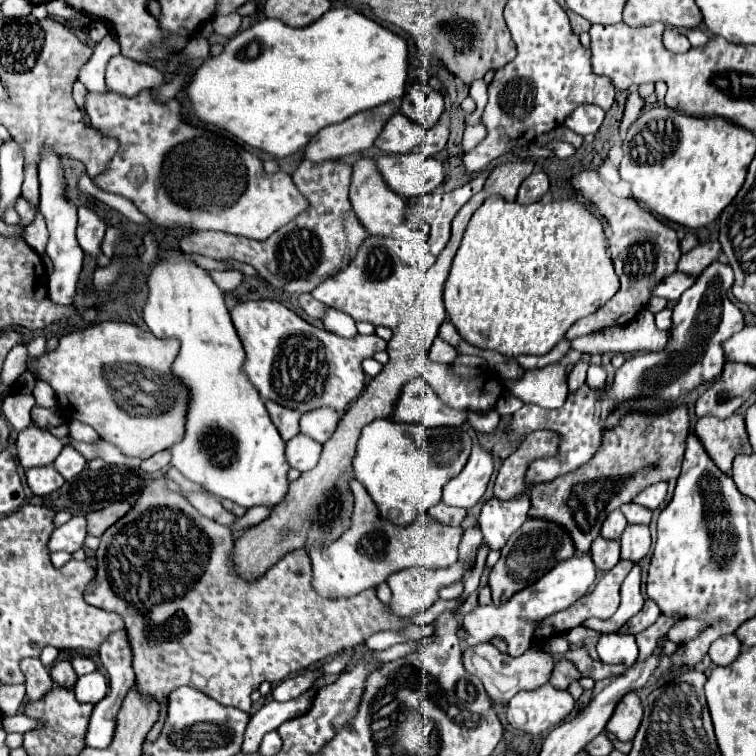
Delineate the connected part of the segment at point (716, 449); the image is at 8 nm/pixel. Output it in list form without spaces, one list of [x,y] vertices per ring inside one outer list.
[[[732,414],[730,418],[724,420],[714,416],[704,416],[698,420],[694,432],[702,438],[708,456],[724,474],[730,474],[732,460],[736,454],[752,452],[744,426],[744,416],[740,414]]]

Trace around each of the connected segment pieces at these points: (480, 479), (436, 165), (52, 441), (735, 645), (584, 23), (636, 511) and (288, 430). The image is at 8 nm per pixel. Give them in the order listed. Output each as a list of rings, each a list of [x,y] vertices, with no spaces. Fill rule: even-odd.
[[[474,444],[464,470],[450,482],[446,482],[442,500],[448,502],[450,506],[472,508],[482,498],[492,472],[494,472],[492,454],[484,450],[480,444]]]
[[[420,150],[396,156],[380,156],[376,158],[376,166],[386,184],[404,198],[430,194],[444,182],[442,162],[436,158],[424,158]]]
[[[34,424],[20,432],[20,464],[24,468],[52,464],[62,452],[64,442]]]
[[[734,634],[716,638],[708,650],[708,656],[712,658],[712,662],[716,666],[728,666],[730,662],[734,662],[738,658],[738,654],[740,654],[740,642]]]
[[[566,10],[568,12],[568,16],[570,16],[570,24],[572,24],[572,32],[576,34],[576,36],[580,36],[582,32],[588,32],[590,30],[590,22],[586,20],[586,18],[580,18],[578,14],[574,14],[572,10]]]
[[[634,502],[624,504],[620,510],[624,512],[628,524],[650,524],[650,520],[652,520],[652,510],[644,508],[644,506],[638,506]]]
[[[266,400],[266,410],[270,414],[270,420],[274,422],[276,430],[280,432],[280,436],[288,442],[290,438],[294,438],[296,434],[300,434],[300,426],[298,426],[298,420],[300,420],[300,412],[298,410],[290,410],[290,408],[284,408],[272,400]]]

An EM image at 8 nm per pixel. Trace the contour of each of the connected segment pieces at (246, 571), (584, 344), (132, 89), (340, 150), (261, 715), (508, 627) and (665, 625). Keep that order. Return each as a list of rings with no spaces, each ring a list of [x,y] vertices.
[[[506,162],[500,164],[492,170],[486,186],[482,192],[474,194],[460,210],[460,214],[456,214],[454,222],[452,222],[452,236],[448,246],[440,252],[436,264],[426,272],[422,288],[416,296],[416,308],[408,312],[408,316],[402,316],[400,326],[394,330],[392,340],[388,342],[388,356],[390,362],[382,368],[382,372],[372,378],[372,382],[366,386],[366,390],[362,392],[362,396],[346,410],[346,414],[340,420],[338,430],[332,434],[332,438],[324,444],[322,456],[318,460],[318,464],[308,470],[302,472],[302,476],[294,482],[290,482],[290,490],[284,496],[284,500],[280,502],[280,506],[274,506],[270,516],[264,518],[260,524],[248,528],[246,532],[242,532],[236,538],[236,546],[232,550],[232,564],[236,574],[242,580],[256,580],[262,574],[266,574],[280,558],[284,558],[286,554],[294,552],[294,550],[306,550],[310,552],[312,546],[326,546],[334,540],[338,540],[342,536],[344,530],[350,528],[352,524],[352,508],[354,508],[354,496],[350,492],[350,480],[354,480],[354,470],[352,470],[352,458],[356,454],[356,442],[360,438],[360,430],[376,420],[376,418],[390,418],[390,414],[394,412],[394,404],[400,396],[402,386],[412,380],[416,376],[416,370],[424,364],[424,360],[428,360],[428,352],[430,346],[434,342],[434,338],[438,336],[438,328],[446,318],[446,310],[444,310],[444,282],[448,278],[452,260],[456,256],[456,250],[462,242],[466,224],[470,222],[472,214],[482,206],[482,202],[492,196],[492,194],[502,194],[508,202],[516,200],[516,192],[522,184],[522,180],[526,176],[530,176],[534,170],[534,162]]]
[[[642,310],[628,326],[618,326],[618,328],[612,328],[612,330],[598,330],[598,332],[592,332],[588,336],[582,336],[582,338],[574,338],[570,340],[570,350],[578,350],[582,354],[626,354],[626,352],[644,352],[644,350],[664,350],[664,342],[668,342],[668,332],[660,332],[654,324],[654,314],[650,310]]]
[[[116,54],[106,66],[106,86],[124,96],[136,96],[140,90],[158,88],[164,84],[164,74],[150,66],[140,64],[132,58]]]
[[[388,102],[388,104],[380,104],[376,108],[358,112],[352,118],[344,120],[342,124],[334,124],[334,126],[320,130],[316,134],[316,138],[312,138],[312,142],[306,146],[306,158],[312,162],[324,162],[324,160],[336,160],[336,158],[342,158],[342,156],[370,148],[394,112],[396,112],[396,106],[392,102]]]
[[[306,690],[304,694],[300,694],[294,700],[288,702],[268,702],[264,704],[248,722],[246,734],[244,734],[244,744],[242,744],[242,752],[244,754],[252,754],[258,750],[262,736],[270,730],[276,730],[282,722],[296,718],[300,714],[306,714],[308,708],[312,708],[312,700],[314,700],[314,690]]]
[[[588,552],[568,558],[560,562],[556,568],[552,568],[550,572],[546,572],[544,578],[538,578],[534,584],[516,592],[508,602],[500,606],[494,606],[494,604],[476,606],[472,612],[468,612],[460,622],[462,630],[466,632],[466,638],[462,644],[466,648],[474,648],[478,644],[490,644],[494,638],[500,638],[508,646],[506,654],[522,656],[532,646],[532,626],[540,622],[542,618],[572,606],[578,598],[582,598],[588,592],[594,578],[596,578],[596,566]]]
[[[662,614],[658,622],[654,622],[644,632],[636,634],[636,642],[640,642],[640,650],[636,662],[644,662],[648,658],[648,654],[656,648],[656,642],[664,636],[664,632],[668,632],[670,626],[674,626],[678,620],[680,620],[680,616],[666,616],[666,614]]]

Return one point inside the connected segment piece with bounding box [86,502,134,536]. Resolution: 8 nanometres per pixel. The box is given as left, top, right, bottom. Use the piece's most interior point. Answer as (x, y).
(98, 522)

